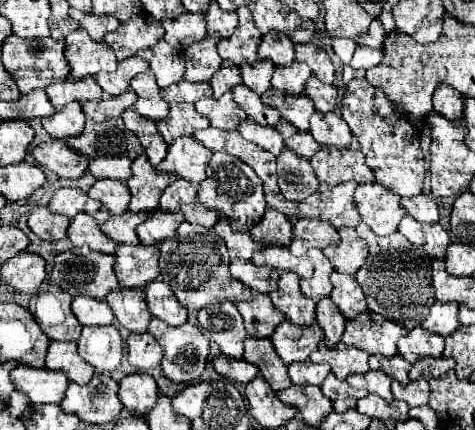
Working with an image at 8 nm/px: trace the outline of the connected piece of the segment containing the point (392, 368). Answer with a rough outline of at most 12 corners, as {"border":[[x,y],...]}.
{"border":[[402,356],[380,364],[388,376],[406,386],[410,364]]}

